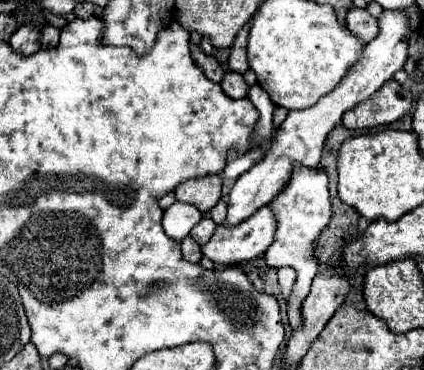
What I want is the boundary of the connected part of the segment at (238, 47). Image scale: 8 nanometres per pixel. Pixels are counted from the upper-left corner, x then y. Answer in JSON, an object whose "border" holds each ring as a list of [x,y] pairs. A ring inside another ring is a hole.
{"border":[[[245,25],[239,33],[237,33],[237,39],[231,47],[231,55],[229,55],[229,69],[235,71],[235,73],[245,73],[249,69],[249,63],[247,63],[247,51],[245,51],[245,43],[247,43],[247,35],[249,35],[249,25]]]}

